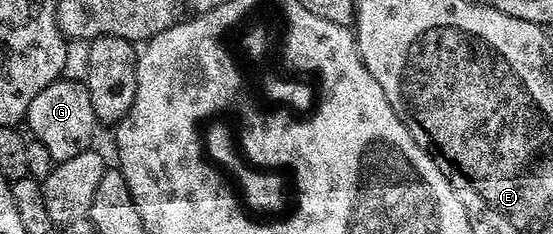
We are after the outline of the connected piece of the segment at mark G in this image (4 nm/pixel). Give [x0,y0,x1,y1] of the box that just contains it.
[24,78,96,162]

